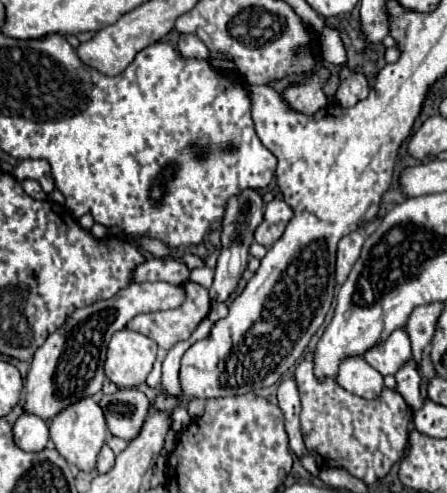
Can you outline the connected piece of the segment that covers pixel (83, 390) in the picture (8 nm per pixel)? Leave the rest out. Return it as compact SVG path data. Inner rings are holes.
M165 281L131 283L129 287L121 289L115 297L83 307L69 315L67 323L59 327L59 331L51 333L33 355L31 369L25 379L25 411L47 421L53 419L65 407L77 403L79 399L93 397L95 393L99 393L105 379L103 363L111 335L115 331L125 329L125 325L135 315L161 309L175 309L183 303L183 299L183 285L171 285Z

